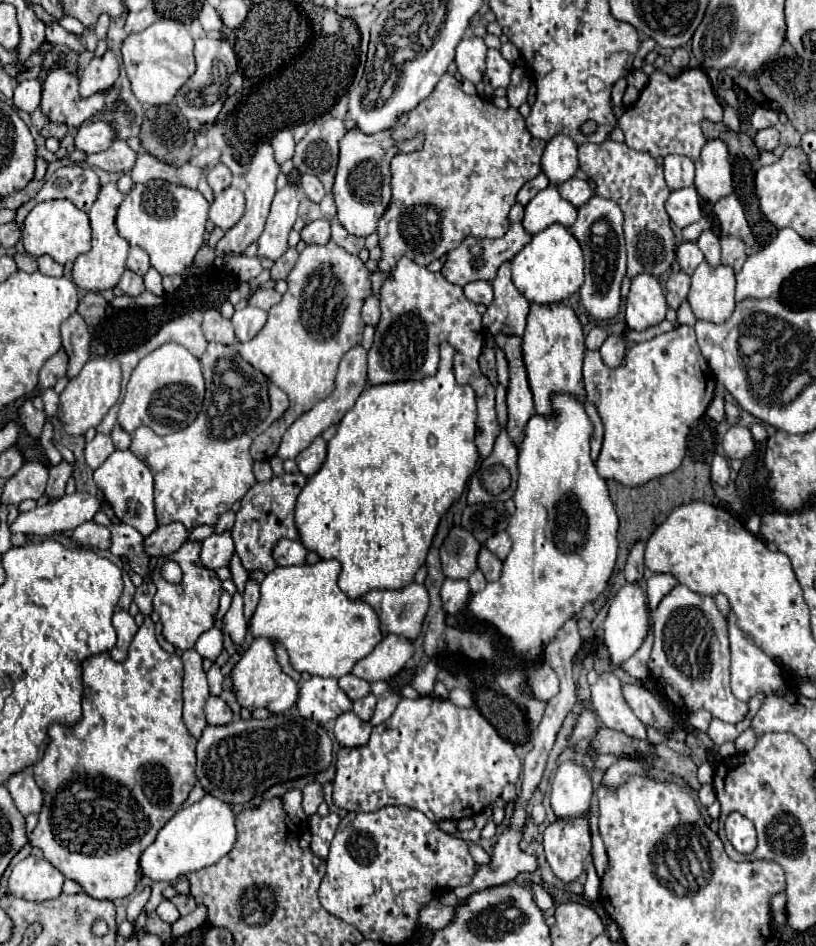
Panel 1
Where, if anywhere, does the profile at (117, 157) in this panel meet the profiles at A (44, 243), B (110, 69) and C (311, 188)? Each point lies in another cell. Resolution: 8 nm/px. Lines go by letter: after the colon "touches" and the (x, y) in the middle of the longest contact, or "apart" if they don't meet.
A: apart
B: apart
C: apart

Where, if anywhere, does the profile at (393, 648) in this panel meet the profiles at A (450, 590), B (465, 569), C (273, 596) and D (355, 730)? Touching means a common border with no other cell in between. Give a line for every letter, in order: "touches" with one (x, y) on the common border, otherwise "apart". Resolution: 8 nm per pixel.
A: apart
B: apart
C: touches (366, 655)
D: apart

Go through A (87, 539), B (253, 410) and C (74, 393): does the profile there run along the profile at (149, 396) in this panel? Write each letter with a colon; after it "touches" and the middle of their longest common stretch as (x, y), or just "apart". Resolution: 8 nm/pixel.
A: apart
B: touches (191, 422)
C: touches (121, 395)

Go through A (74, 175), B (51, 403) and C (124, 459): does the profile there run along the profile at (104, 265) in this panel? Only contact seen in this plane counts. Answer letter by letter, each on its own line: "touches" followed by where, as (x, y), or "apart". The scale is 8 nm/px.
A: touches (96, 199)
B: apart
C: apart

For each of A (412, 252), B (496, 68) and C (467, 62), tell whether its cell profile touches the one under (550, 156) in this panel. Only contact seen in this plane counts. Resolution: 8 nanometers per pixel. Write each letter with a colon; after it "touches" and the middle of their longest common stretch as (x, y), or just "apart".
A: touches (540, 158)
B: apart
C: apart

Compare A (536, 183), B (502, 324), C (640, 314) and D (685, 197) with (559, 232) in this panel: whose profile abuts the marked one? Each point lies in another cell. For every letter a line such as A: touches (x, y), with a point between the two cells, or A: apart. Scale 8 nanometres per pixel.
A: apart
B: touches (515, 285)
C: apart
D: apart

